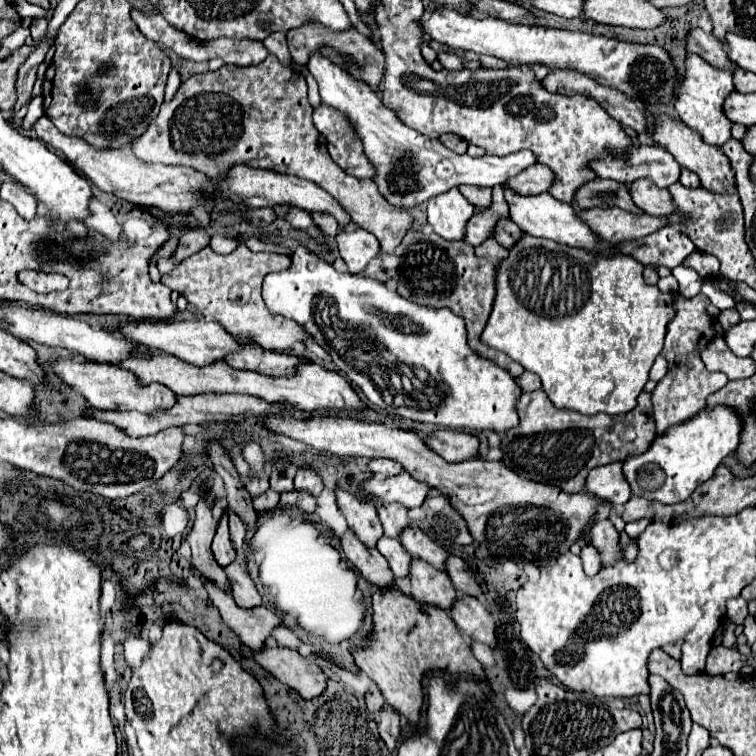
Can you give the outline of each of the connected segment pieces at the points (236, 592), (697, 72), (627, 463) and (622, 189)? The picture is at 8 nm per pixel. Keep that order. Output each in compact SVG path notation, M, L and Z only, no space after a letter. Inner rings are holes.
M237 559L231 565L227 565L227 569L223 571L227 573L227 579L231 581L231 597L235 599L237 605L255 607L261 603L261 595L257 593L255 583L251 581L245 567Z
M691 53L687 55L685 67L687 69L685 69L683 85L681 85L679 97L675 101L677 115L689 129L697 131L705 143L719 147L727 139L731 139L733 121L729 121L727 115L723 113L723 101L729 97L729 93L735 91L733 73L725 71L725 69L717 69L717 67L709 65L707 61L703 61L699 55L691 55Z
M727 405L701 409L691 421L685 421L683 425L673 425L667 429L667 433L655 435L649 449L641 455L631 455L623 461L623 475L627 477L627 483L631 485L633 495L641 495L651 501L661 503L679 503L685 501L695 487L699 487L703 481L707 481L717 465L733 451L737 451L741 441L743 421L735 409L729 409ZM657 467L665 473L665 483L661 487L655 487L655 473Z
M599 177L595 181L589 181L587 185L583 185L577 191L575 203L577 203L579 209L615 205L615 207L625 209L625 211L631 211L635 215L643 213L637 205L633 205L631 195L627 193L627 187L623 183L609 181L609 179L599 179Z

